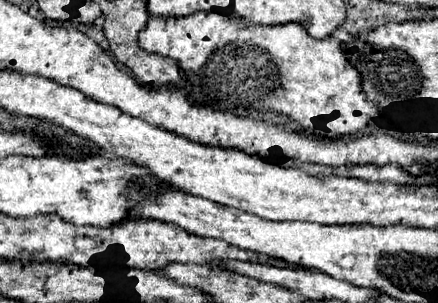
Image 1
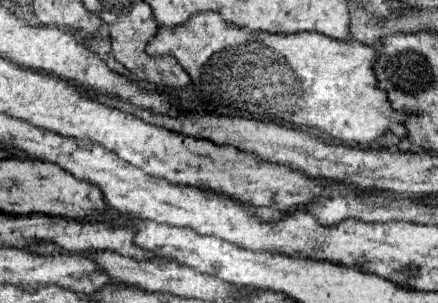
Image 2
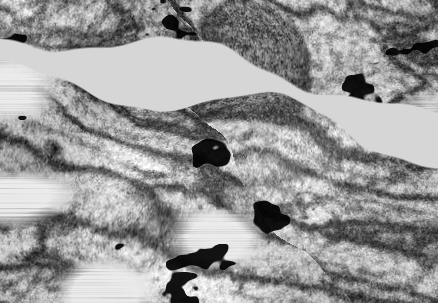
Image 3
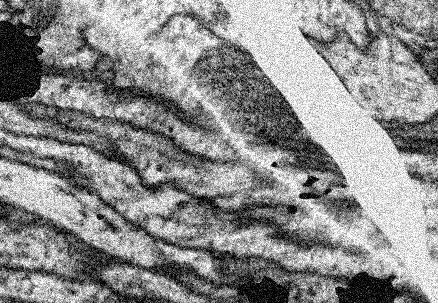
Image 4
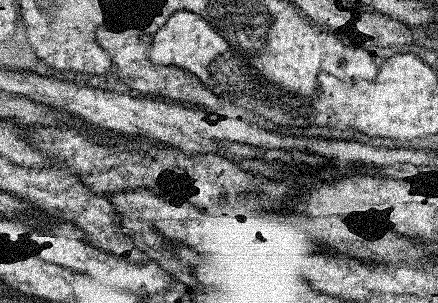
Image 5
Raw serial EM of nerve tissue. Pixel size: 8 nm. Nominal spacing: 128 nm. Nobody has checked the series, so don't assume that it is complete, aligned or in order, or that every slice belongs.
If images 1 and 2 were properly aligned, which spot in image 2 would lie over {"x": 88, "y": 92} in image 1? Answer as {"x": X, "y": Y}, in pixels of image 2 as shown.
{"x": 89, "y": 93}

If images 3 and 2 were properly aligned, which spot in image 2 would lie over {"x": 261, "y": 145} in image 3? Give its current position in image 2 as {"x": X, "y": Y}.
{"x": 272, "y": 153}

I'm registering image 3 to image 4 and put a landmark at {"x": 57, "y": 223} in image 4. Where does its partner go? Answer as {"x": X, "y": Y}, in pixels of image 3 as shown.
{"x": 58, "y": 262}

